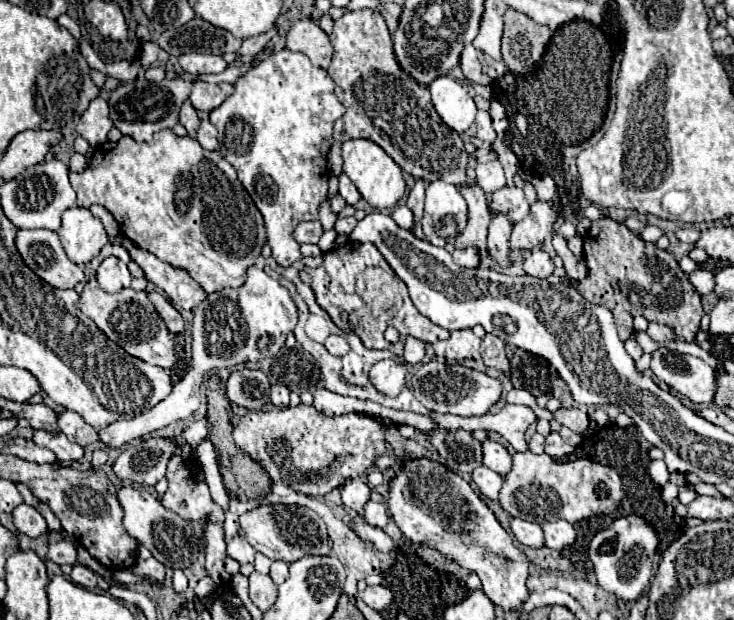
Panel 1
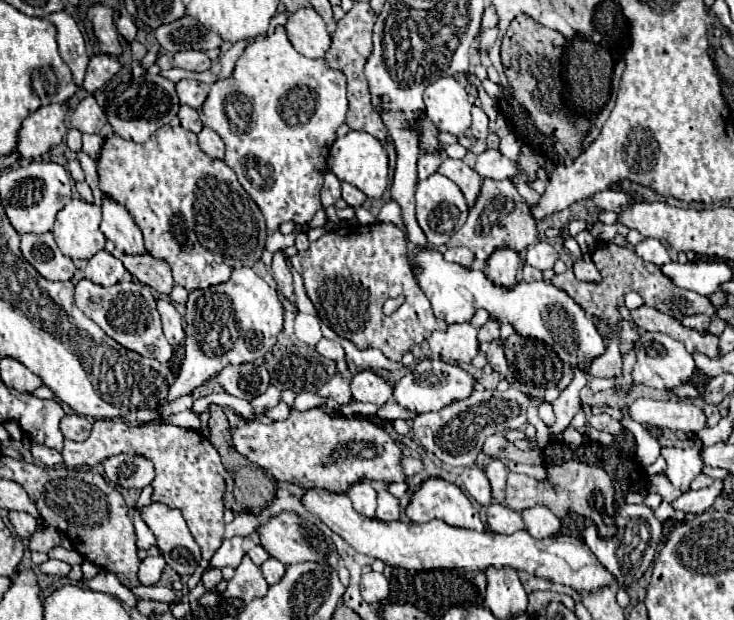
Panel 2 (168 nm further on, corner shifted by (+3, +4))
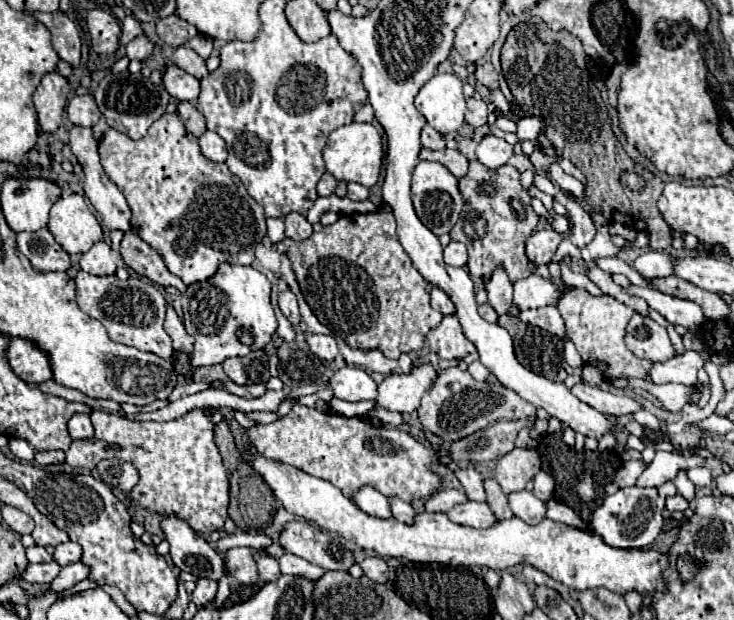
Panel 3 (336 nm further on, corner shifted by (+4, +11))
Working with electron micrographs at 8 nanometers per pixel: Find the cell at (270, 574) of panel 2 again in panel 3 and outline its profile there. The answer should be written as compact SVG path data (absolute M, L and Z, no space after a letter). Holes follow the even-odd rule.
M262 556L256 562L258 562L258 576L262 582L276 582L280 578L280 568L278 568L276 558Z

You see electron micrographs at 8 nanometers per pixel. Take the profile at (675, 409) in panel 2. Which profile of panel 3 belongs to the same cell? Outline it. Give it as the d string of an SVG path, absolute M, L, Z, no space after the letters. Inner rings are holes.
M578 382L572 388L572 394L578 400L590 404L592 408L596 408L596 410L600 410L604 414L612 414L612 416L622 416L622 414L642 410L638 400L634 400L630 396L624 396L624 394L614 394L614 392L602 390L598 386L590 386L586 382Z

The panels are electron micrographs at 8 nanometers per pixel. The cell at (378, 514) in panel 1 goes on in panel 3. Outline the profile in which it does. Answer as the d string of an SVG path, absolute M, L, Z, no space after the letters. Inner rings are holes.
M390 498L390 504L392 504L392 514L398 522L404 522L404 524L414 524L414 508L408 504L408 502L402 502L400 498Z

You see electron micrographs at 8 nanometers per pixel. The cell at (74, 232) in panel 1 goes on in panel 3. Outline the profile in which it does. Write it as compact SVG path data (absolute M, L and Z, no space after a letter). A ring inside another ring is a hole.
M78 194L60 196L54 202L48 230L68 254L84 254L102 240L102 228L96 216Z

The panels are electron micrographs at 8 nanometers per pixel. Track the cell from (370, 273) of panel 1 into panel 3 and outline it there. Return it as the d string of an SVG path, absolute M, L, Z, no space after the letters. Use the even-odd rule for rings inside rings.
M378 210L372 214L344 214L334 224L324 226L322 232L314 232L306 240L296 242L284 238L278 244L278 250L290 258L300 290L314 316L350 348L380 350L386 358L398 360L404 352L420 350L428 330L438 327L442 321L443 315L430 306L430 294L426 292L428 282L416 272L416 268L412 268L408 254L396 240L396 220L392 212Z

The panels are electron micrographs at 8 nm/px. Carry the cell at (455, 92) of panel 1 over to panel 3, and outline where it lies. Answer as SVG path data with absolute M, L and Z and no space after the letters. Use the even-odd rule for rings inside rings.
M436 74L420 88L416 108L440 134L456 132L464 124L466 112L462 80L456 74Z

